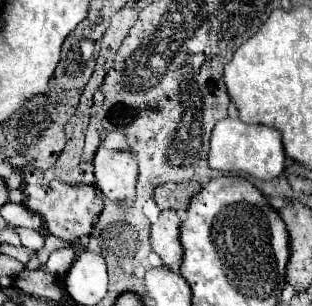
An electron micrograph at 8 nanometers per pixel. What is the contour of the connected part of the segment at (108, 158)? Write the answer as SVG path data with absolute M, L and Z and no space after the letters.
M99 148L93 160L95 184L113 202L131 206L135 200L137 158L131 150Z

